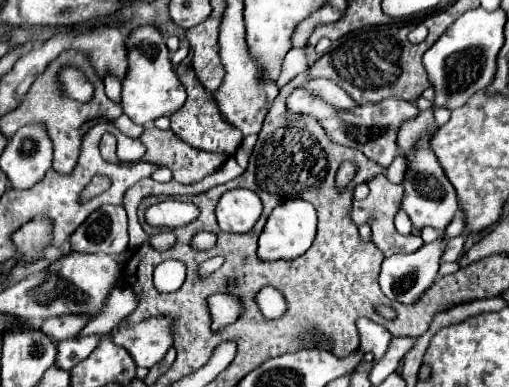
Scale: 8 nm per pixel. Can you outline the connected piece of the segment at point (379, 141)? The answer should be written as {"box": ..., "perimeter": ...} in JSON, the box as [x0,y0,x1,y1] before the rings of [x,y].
{"box":[288,87,418,167],"perimeter":[[[298,87],[290,97],[288,97],[288,109],[292,109],[294,113],[310,113],[314,115],[322,127],[326,127],[326,133],[330,135],[330,139],[334,143],[340,143],[340,145],[348,145],[348,147],[354,147],[354,149],[360,149],[364,151],[364,155],[384,167],[388,167],[394,157],[396,157],[396,151],[398,151],[398,131],[400,131],[400,125],[408,119],[414,119],[418,117],[418,107],[404,101],[404,99],[396,99],[396,97],[390,97],[390,99],[384,99],[376,105],[362,105],[362,107],[354,107],[354,109],[348,109],[348,111],[338,111],[334,109],[332,105],[324,103],[322,99],[318,97],[312,97],[308,91],[304,91],[302,87]]]}

